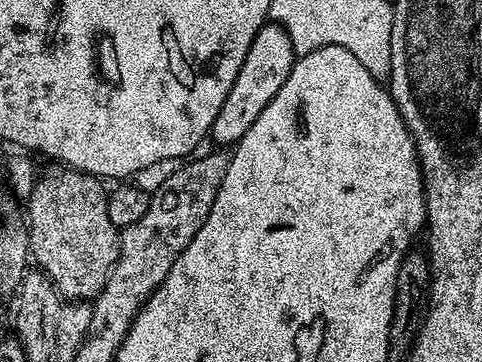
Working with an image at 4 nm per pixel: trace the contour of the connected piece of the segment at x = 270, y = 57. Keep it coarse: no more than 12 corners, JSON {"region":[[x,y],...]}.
{"region":[[281,27],[255,34],[223,98],[211,139],[233,146],[291,74]]}

